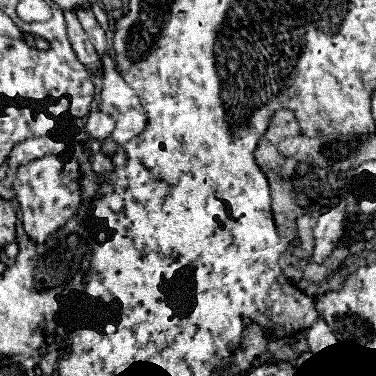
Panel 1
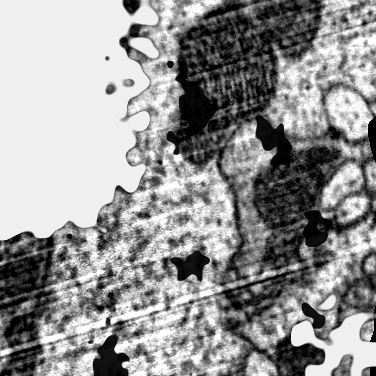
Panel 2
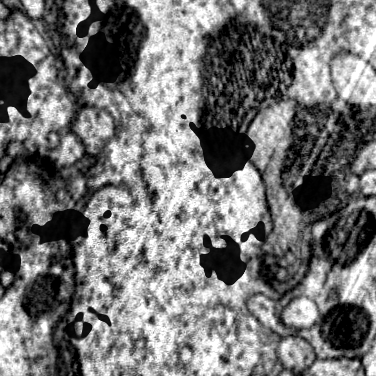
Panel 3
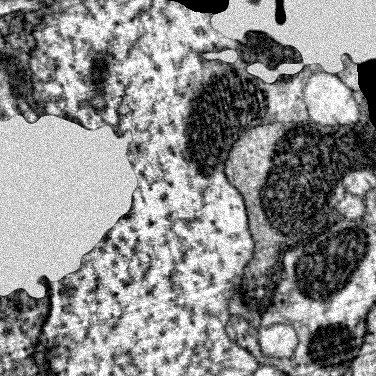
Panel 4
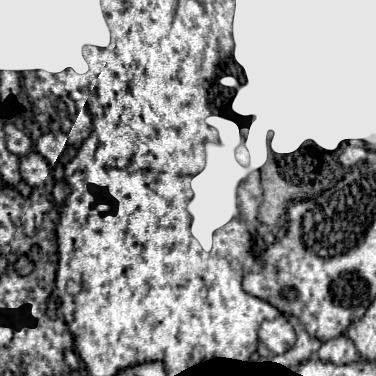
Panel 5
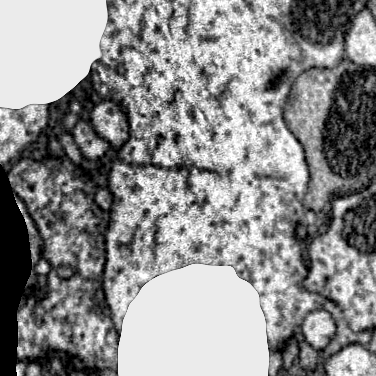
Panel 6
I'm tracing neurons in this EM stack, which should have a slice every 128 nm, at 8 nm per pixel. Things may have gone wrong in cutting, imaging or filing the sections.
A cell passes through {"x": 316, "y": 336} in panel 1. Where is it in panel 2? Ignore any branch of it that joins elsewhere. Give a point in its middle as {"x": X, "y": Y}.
{"x": 259, "y": 369}

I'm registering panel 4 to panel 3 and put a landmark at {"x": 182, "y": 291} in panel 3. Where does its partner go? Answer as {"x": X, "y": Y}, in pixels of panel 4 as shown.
{"x": 159, "y": 316}

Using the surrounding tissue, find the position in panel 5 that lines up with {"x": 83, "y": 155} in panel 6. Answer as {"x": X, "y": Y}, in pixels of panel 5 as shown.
{"x": 24, "y": 190}

